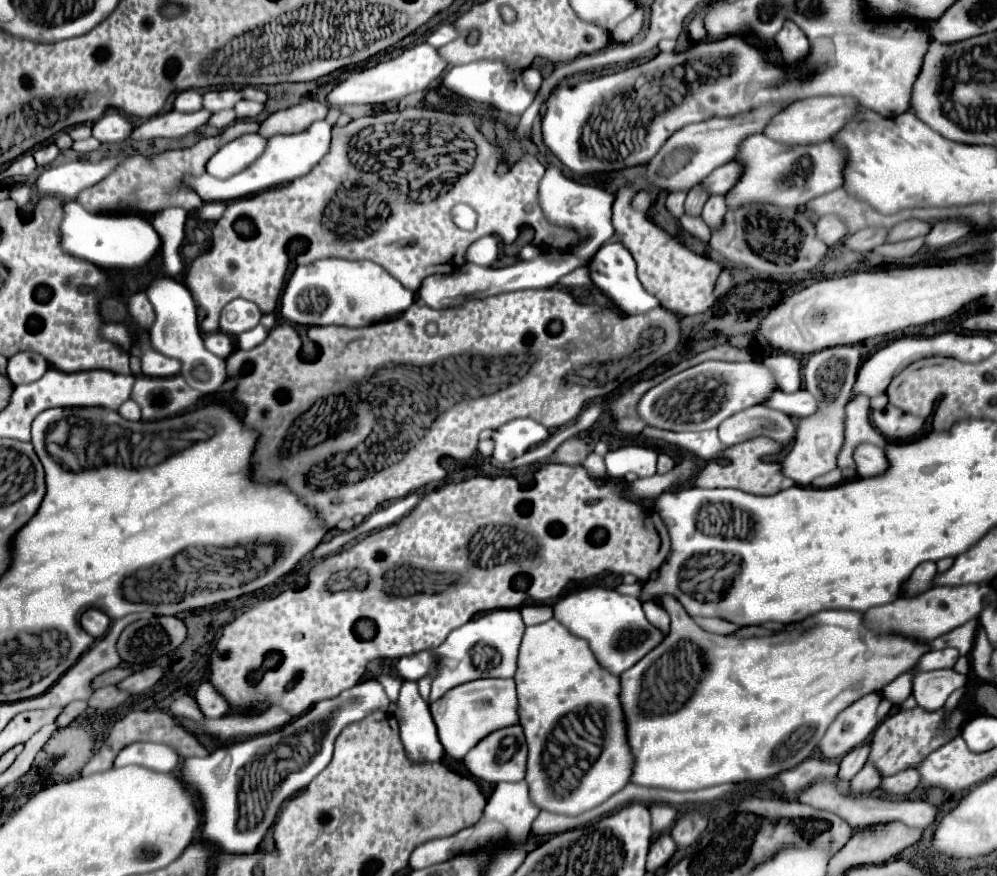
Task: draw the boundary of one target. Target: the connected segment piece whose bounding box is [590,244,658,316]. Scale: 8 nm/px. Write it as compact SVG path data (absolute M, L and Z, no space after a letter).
M606 244L604 248L600 248L594 258L590 260L590 276L594 280L594 284L616 304L620 306L620 310L624 310L630 316L636 314L644 314L652 308L658 306L658 300L648 294L640 280L636 278L636 262L632 258L632 254L622 246L622 244Z

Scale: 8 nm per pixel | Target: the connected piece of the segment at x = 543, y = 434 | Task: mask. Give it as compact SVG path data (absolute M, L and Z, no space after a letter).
M518 418L502 428L494 430L492 438L496 442L494 458L500 462L510 462L518 456L522 456L528 448L544 442L550 436L550 430L530 418Z

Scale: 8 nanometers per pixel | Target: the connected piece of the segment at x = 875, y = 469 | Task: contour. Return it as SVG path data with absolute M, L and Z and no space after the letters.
M858 444L854 450L854 462L856 462L858 476L862 478L876 476L888 468L888 460L884 458L882 448L874 444Z

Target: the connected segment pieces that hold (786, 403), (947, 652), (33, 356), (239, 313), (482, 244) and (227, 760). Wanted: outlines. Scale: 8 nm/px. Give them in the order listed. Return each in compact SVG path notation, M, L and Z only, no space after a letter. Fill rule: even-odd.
M778 390L776 394L772 394L772 402L766 402L766 406L778 408L786 414L798 414L802 418L818 410L818 402L808 390L798 390L796 394L784 394Z
M944 648L944 650L932 650L932 654L926 654L924 660L918 662L918 668L922 670L934 670L934 668L952 668L958 660L958 650Z
M22 350L8 358L6 362L6 374L12 378L14 384L26 384L34 382L44 376L48 370L48 362L42 354L36 354L34 350Z
M236 298L234 302L230 302L224 308L224 312L220 316L220 330L226 334L232 334L232 336L238 336L238 334L258 326L260 318L262 318L262 314L256 304Z
M484 236L476 240L466 252L466 260L480 266L492 266L496 258L498 258L498 240L494 236Z
M366 680L356 684L352 690L344 690L340 698L332 698L332 702L318 702L312 710L306 714L298 716L296 720L288 722L286 726L276 732L260 734L254 738L246 738L240 742L232 742L228 746L218 746L214 752L210 752L206 758L188 758L184 760L184 782L196 790L202 798L204 806L204 826L202 826L202 836L204 840L216 842L222 846L222 850L232 852L232 854L252 854L264 840L266 832L274 824L280 806L284 800L294 796L296 792L304 790L332 760L332 750L334 750L334 740L342 732L344 726L350 722L358 722L364 716L368 716L374 710L388 710L388 696L384 694L384 688L376 680ZM284 762L284 772L278 772L278 766Z

